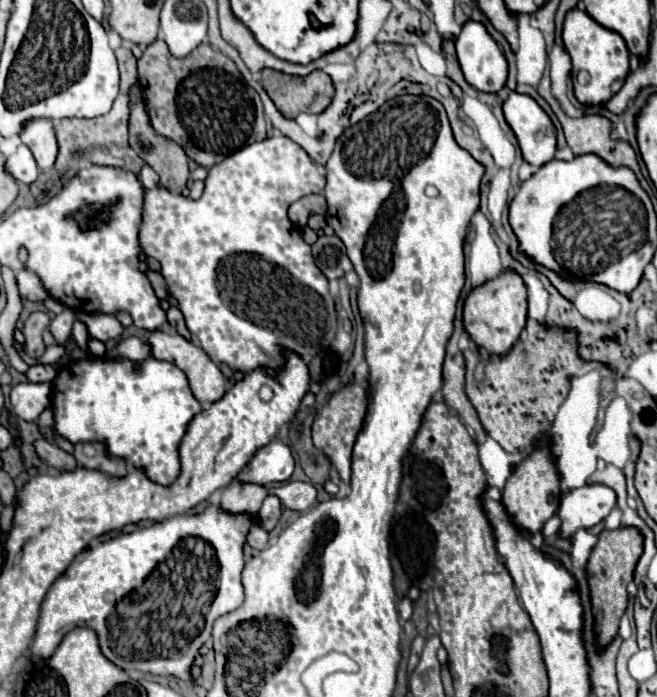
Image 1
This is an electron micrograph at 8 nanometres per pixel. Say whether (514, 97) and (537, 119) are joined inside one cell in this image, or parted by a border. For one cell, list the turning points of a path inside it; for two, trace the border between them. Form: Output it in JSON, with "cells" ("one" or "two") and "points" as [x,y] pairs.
{"cells":"one","points":[[524,110]]}

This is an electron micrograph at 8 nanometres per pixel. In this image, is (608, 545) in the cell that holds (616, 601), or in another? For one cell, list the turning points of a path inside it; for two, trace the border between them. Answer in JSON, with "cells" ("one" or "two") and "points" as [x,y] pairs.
{"cells":"one","points":[[615,575]]}

